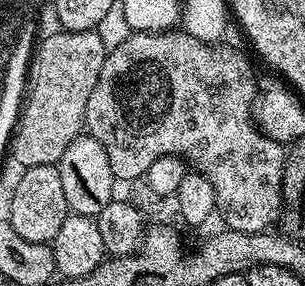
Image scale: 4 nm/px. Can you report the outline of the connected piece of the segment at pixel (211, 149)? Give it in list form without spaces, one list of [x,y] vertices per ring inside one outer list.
[[[169,30],[166,32],[132,32],[122,42],[122,46],[111,49],[105,55],[102,74],[98,78],[98,86],[94,86],[94,94],[90,94],[90,102],[86,102],[86,114],[84,122],[87,135],[98,138],[106,150],[106,158],[110,158],[110,170],[116,175],[117,181],[138,181],[143,177],[150,166],[164,155],[174,155],[183,158],[195,171],[200,172],[210,180],[210,186],[214,186],[216,195],[216,210],[229,229],[234,232],[266,232],[273,227],[272,224],[281,219],[282,205],[284,202],[284,153],[285,145],[274,142],[260,133],[256,121],[252,118],[252,103],[256,101],[258,85],[252,77],[252,68],[248,60],[240,52],[230,52],[228,49],[220,49],[216,44],[207,44],[198,38],[194,38],[189,32],[183,30]]]

